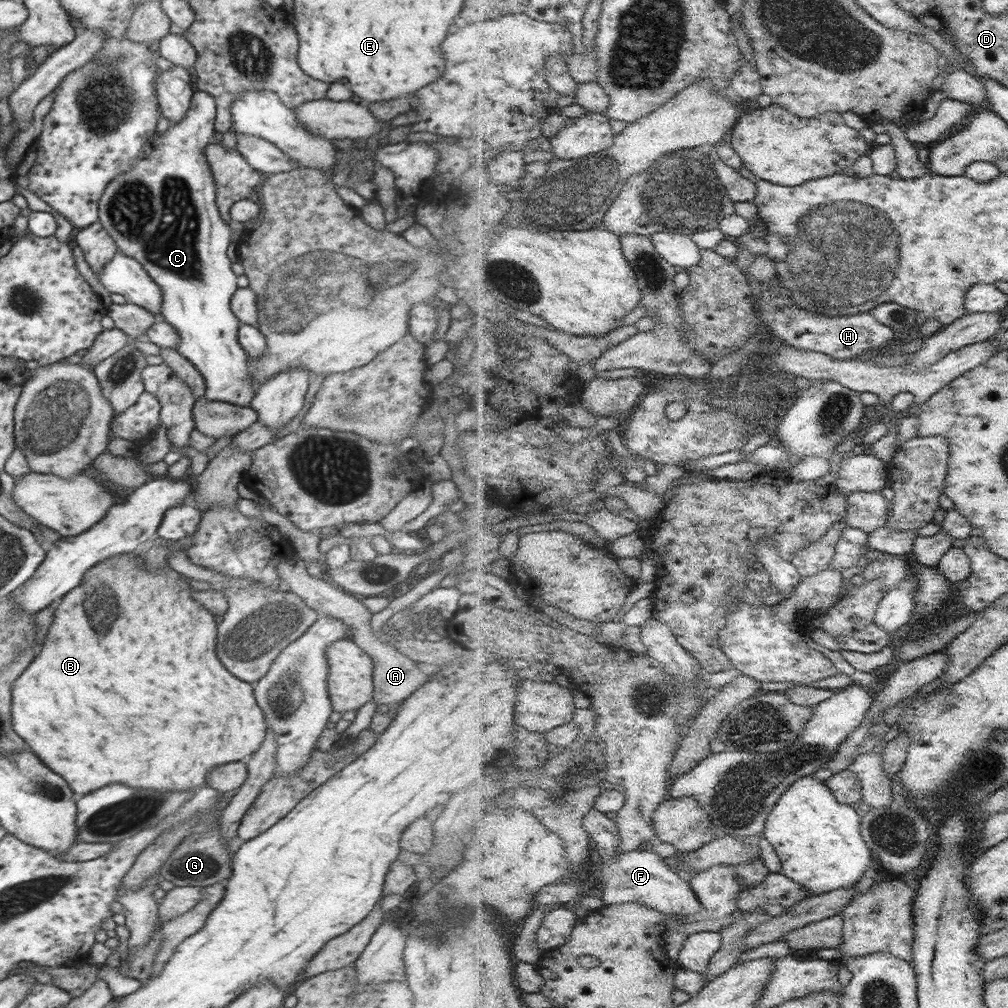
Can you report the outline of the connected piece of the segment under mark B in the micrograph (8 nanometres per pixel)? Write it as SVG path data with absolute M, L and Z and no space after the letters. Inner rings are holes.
M170 567L165 568L160 574L150 576L150 586L146 582L146 586L142 584L140 588L140 598L148 598L152 600L152 606L156 604L156 608L160 608L160 612L156 614L156 622L152 630L146 630L144 634L140 634L140 644L118 644L120 652L98 652L96 646L102 642L104 644L104 632L96 632L90 626L90 620L84 612L84 600L86 600L85 584L80 583L76 588L67 592L62 599L58 600L54 605L54 618L49 626L48 635L43 640L39 653L32 659L32 663L22 672L11 687L11 708L12 708L12 726L16 730L16 734L20 738L26 740L26 744L31 750L40 757L40 760L50 768L52 772L57 773L73 790L76 797L95 789L102 788L106 784L126 784L130 788L146 788L146 790L161 790L162 792L186 792L187 790L198 790L206 784L206 777L212 769L223 764L234 761L247 761L262 744L265 739L267 724L264 712L260 706L256 704L256 698L253 694L253 687L250 683L238 680L236 676L232 676L216 658L214 646L216 646L217 626L215 615L206 610L197 600L193 599L192 588ZM128 732L140 732L152 740L140 740L140 742L152 742L152 744L112 744L112 736L116 734L128 734Z

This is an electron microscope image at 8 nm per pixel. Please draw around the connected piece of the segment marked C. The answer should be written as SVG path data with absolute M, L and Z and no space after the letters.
M198 89L191 98L185 117L172 124L164 133L154 132L150 142L142 149L140 160L106 186L98 208L98 223L114 240L119 252L140 262L150 278L162 289L164 300L159 319L177 330L177 351L205 378L203 398L248 407L260 384L251 377L249 356L237 339L241 322L231 310L232 296L238 290L237 276L231 269L232 263L226 253L234 238L233 225L222 220L217 210L216 186L205 158L205 148L217 136L216 113L215 98Z

